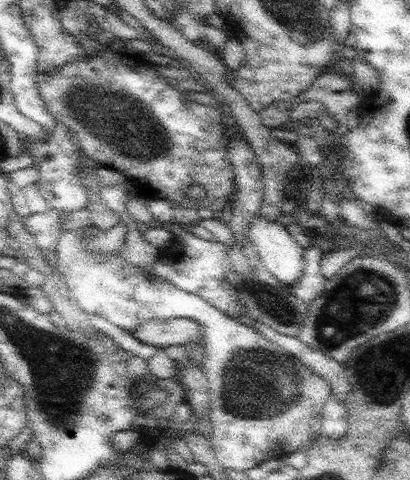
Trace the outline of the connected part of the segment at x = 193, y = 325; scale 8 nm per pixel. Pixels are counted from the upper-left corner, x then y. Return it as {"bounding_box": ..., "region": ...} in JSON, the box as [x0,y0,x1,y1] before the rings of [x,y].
{"bounding_box":[130,318,204,348],"region":[[[193,318],[148,320],[130,332],[140,342],[155,347],[168,348],[178,344],[196,344],[204,338],[204,327]]]}

